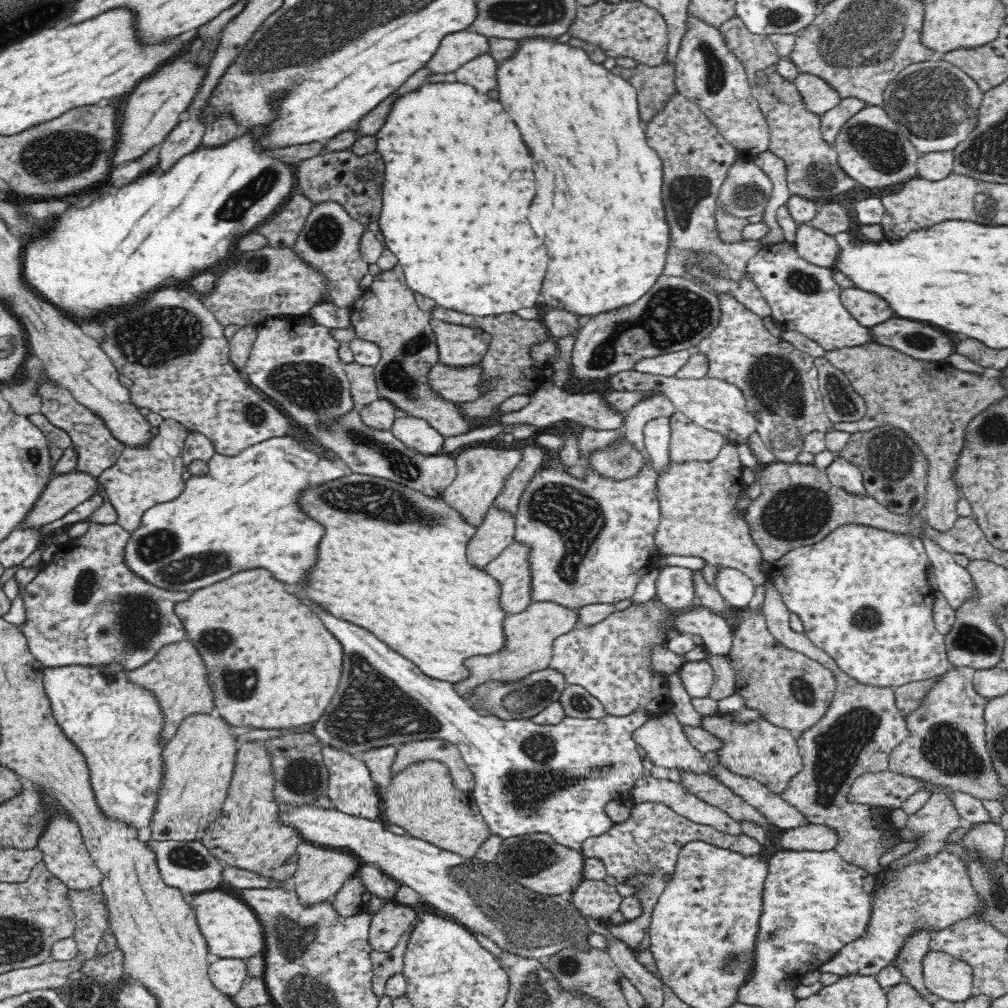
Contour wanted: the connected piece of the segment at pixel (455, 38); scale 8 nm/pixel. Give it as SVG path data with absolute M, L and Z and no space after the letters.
M466 29L442 38L437 51L423 66L434 74L456 73L479 54L488 52L487 38Z

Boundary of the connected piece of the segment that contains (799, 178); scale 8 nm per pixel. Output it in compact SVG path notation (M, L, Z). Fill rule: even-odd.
M736 16L723 22L720 29L728 47L736 53L747 71L753 94L759 101L759 107L770 129L769 150L784 161L791 194L819 201L821 198L850 192L854 186L860 186L841 169L835 145L824 140L821 115L810 111L794 82L782 77L777 71L781 56L769 38L750 32Z

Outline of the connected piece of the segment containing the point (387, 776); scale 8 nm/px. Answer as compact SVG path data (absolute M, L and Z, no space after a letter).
M386 745L366 750L360 754L360 758L370 769L370 775L377 784L379 794L390 784L393 774L391 773L391 764L396 758L397 746Z

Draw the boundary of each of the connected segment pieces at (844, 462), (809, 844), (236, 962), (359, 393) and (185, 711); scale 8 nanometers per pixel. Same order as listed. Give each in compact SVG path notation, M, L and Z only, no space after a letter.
M836 454L825 469L834 486L853 494L866 494L860 469L848 459Z
M813 823L787 830L780 838L780 844L793 851L830 850L836 841L835 832L831 828Z
M219 959L210 963L209 978L213 986L224 995L234 996L248 978L246 962L242 959Z
M353 361L346 363L343 369L350 381L352 398L357 407L370 404L380 398L373 366L364 366Z
M184 640L164 646L150 662L128 671L125 679L149 692L160 707L163 721L157 740L160 740L159 744L162 746L173 737L180 723L188 716L210 714L214 708L202 660L196 654L196 650L190 646L190 642Z

